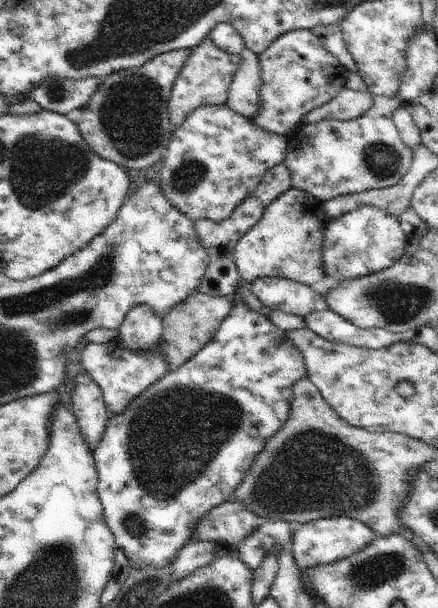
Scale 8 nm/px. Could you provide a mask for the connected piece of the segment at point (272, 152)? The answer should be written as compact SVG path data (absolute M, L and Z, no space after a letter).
M204 106L193 111L181 124L174 128L169 139L164 165L159 171L158 183L166 199L193 222L212 220L220 223L228 219L234 210L248 199L268 168L284 159L288 136L271 134L255 126L247 117L232 111L227 106Z

